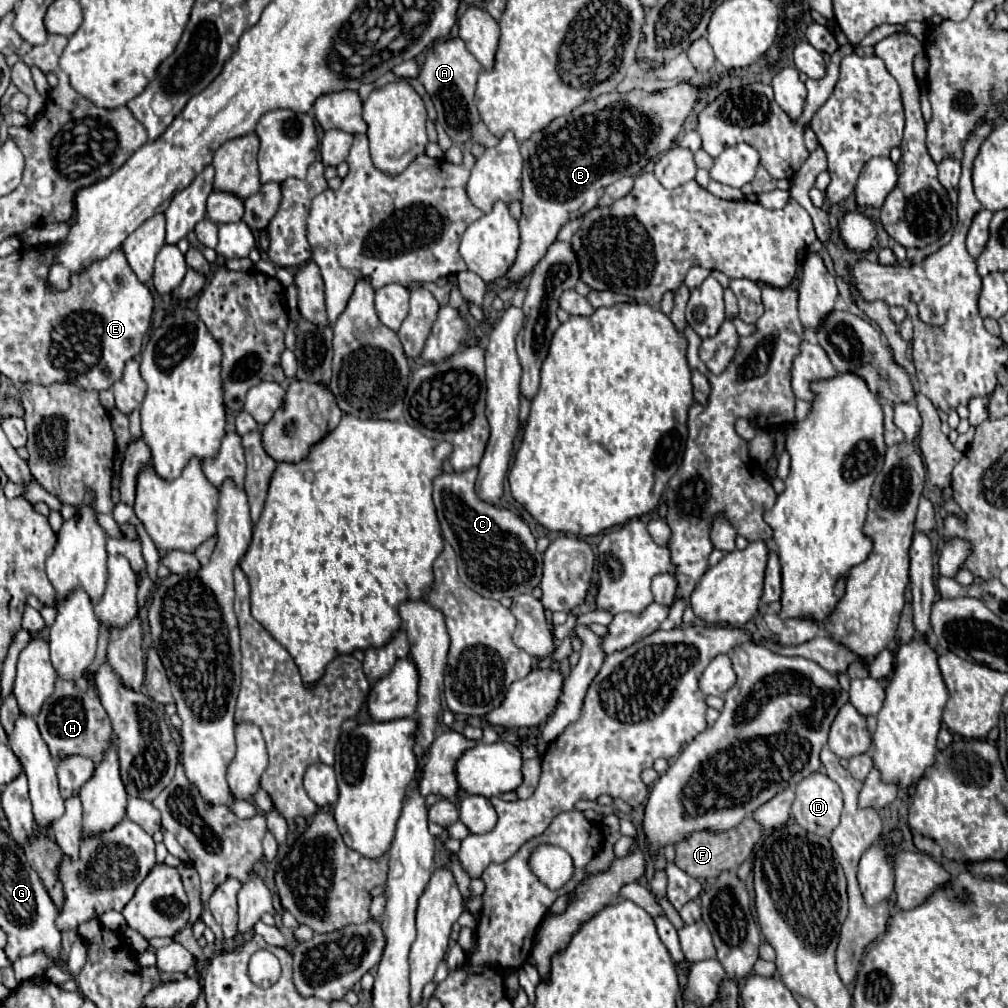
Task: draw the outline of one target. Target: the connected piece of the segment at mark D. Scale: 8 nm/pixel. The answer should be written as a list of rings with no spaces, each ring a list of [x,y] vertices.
[[[813,773],[797,785],[795,795],[797,797],[791,807],[793,819],[805,831],[829,837],[831,831],[839,825],[843,811],[839,785],[825,773]]]

